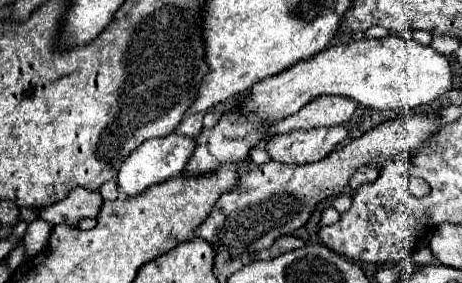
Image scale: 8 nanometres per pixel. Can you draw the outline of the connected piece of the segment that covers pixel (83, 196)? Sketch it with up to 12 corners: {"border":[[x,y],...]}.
{"border":[[76,187],[40,217],[50,225],[96,217],[100,191]]}

